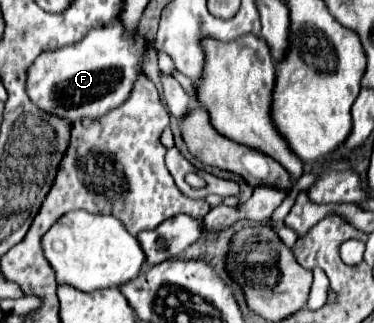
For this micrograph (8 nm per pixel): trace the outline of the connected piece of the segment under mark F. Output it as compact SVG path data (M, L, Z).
M120 23L92 29L74 47L42 53L28 71L26 95L42 111L60 119L98 119L110 109L122 105L136 81L138 65L142 65L144 43L138 33L124 37Z

